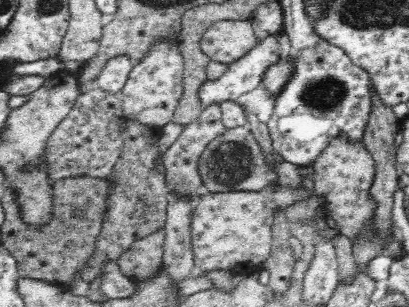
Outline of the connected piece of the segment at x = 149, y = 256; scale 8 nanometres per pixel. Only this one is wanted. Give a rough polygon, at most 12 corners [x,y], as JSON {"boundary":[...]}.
{"boundary":[[164,227],[131,243],[115,261],[130,279],[162,268]]}

